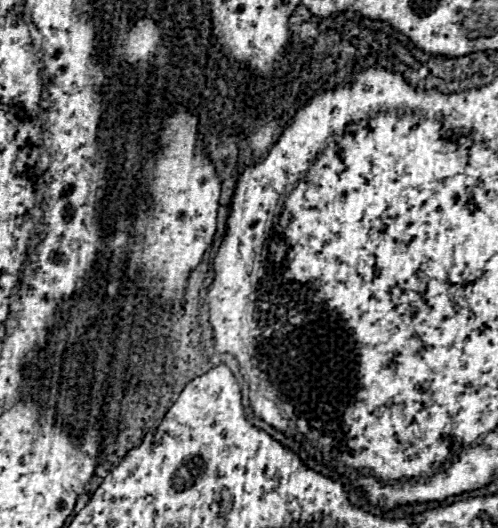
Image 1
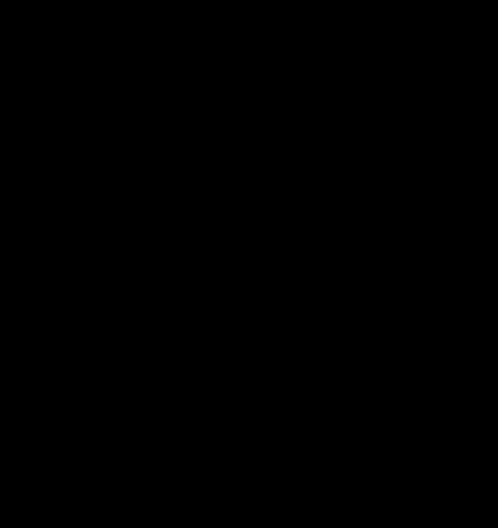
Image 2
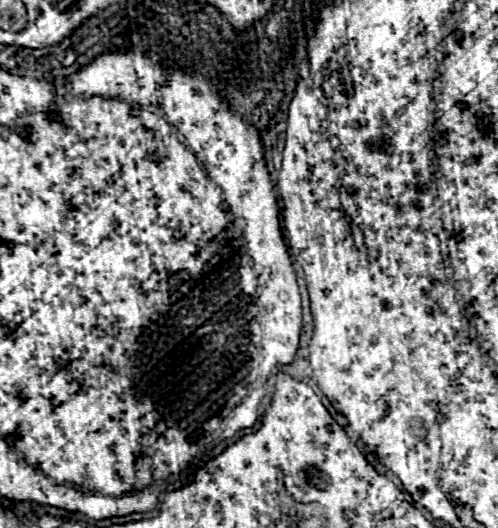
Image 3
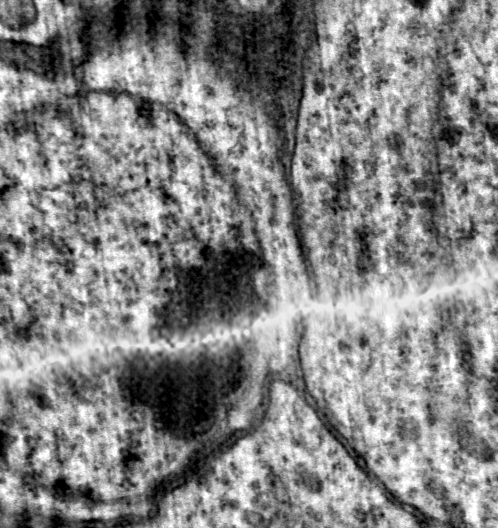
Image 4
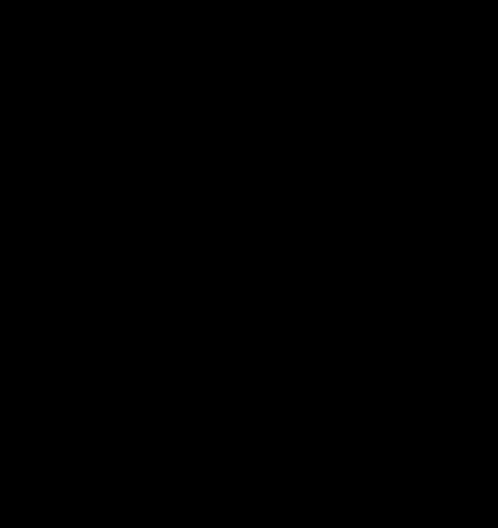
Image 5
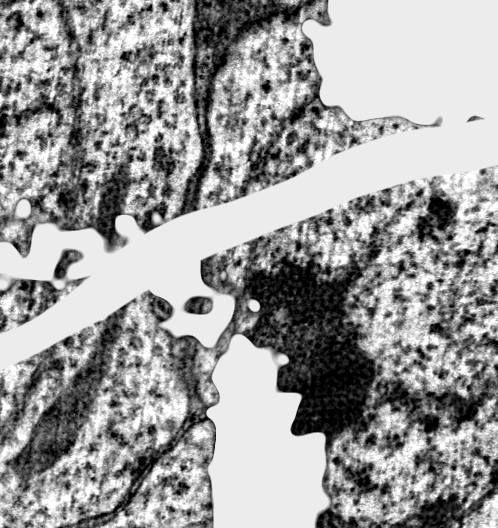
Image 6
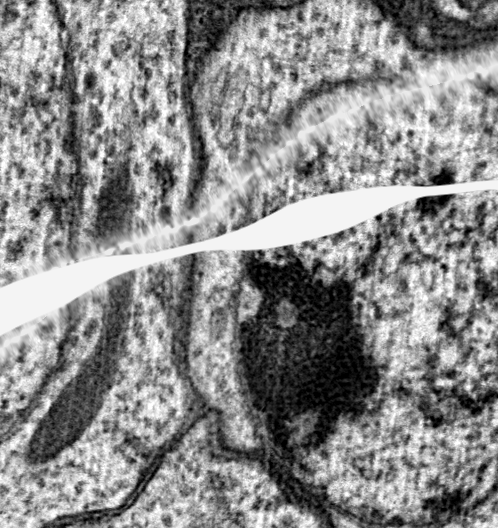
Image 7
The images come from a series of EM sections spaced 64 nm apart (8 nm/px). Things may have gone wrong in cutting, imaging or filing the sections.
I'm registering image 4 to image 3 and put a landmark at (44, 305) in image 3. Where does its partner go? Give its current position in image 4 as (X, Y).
(54, 304)

